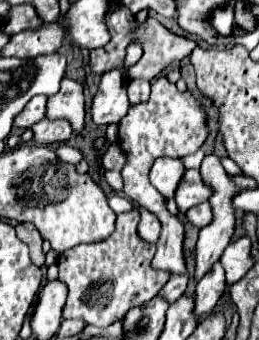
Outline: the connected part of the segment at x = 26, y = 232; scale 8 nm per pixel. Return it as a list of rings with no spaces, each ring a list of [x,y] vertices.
[[[18,224],[16,226],[16,234],[22,242],[26,242],[30,246],[30,258],[36,266],[44,266],[44,252],[42,252],[42,238],[38,234],[38,230],[34,228],[34,224]]]

